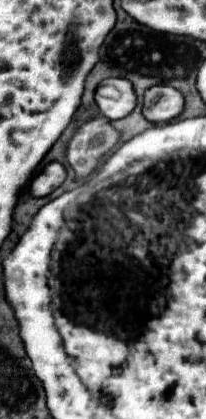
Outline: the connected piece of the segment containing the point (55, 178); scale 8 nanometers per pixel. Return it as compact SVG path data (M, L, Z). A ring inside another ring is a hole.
M49 163L45 165L29 183L29 195L31 197L45 197L53 189L57 189L65 179L65 169L61 163Z

